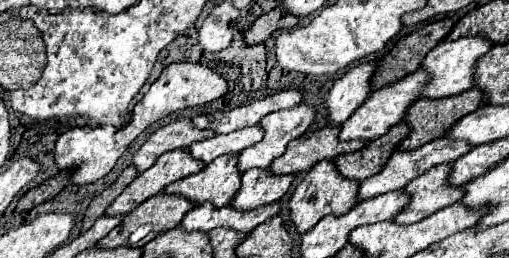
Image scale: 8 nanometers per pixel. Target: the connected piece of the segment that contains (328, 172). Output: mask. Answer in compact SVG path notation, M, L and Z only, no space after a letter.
M322 160L318 164L314 164L310 168L310 172L302 178L302 182L296 186L294 194L290 196L288 208L290 208L290 220L296 228L296 232L304 234L308 232L320 218L328 216L328 214L346 214L352 206L354 206L354 196L358 192L358 182L356 180L348 180L344 176L340 176L332 164L332 160Z

